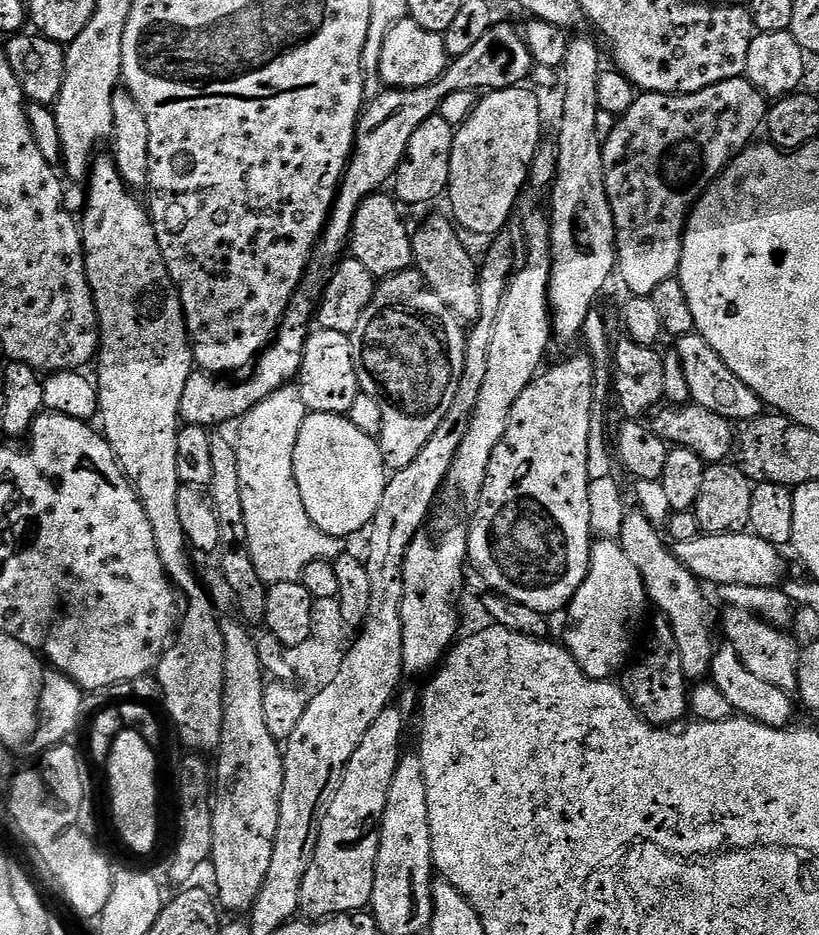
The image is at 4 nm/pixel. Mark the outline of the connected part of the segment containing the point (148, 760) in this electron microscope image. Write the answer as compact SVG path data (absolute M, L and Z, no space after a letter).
M123 727L113 738L106 763L108 769L108 792L112 795L112 820L116 823L116 832L124 839L124 844L140 856L148 856L156 848L156 835L160 828L156 825L156 751L157 749L134 730Z

